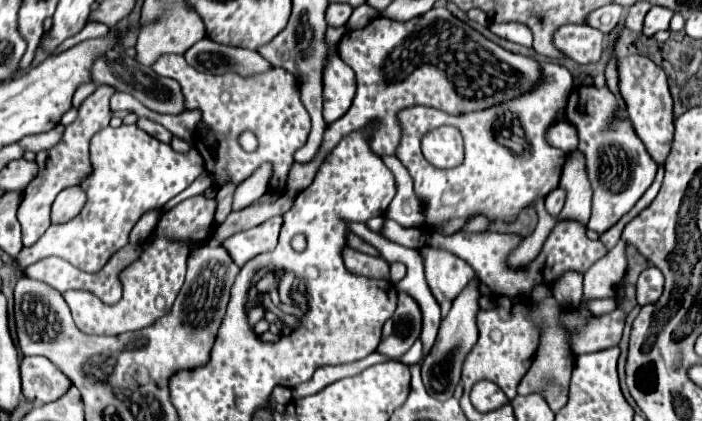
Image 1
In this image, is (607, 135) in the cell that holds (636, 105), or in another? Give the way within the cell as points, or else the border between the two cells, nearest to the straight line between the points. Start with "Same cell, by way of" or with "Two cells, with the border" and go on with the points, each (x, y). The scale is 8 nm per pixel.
Two cells, with the border (628, 121), (633, 125), (637, 136), (645, 145), (649, 156), (659, 166)

